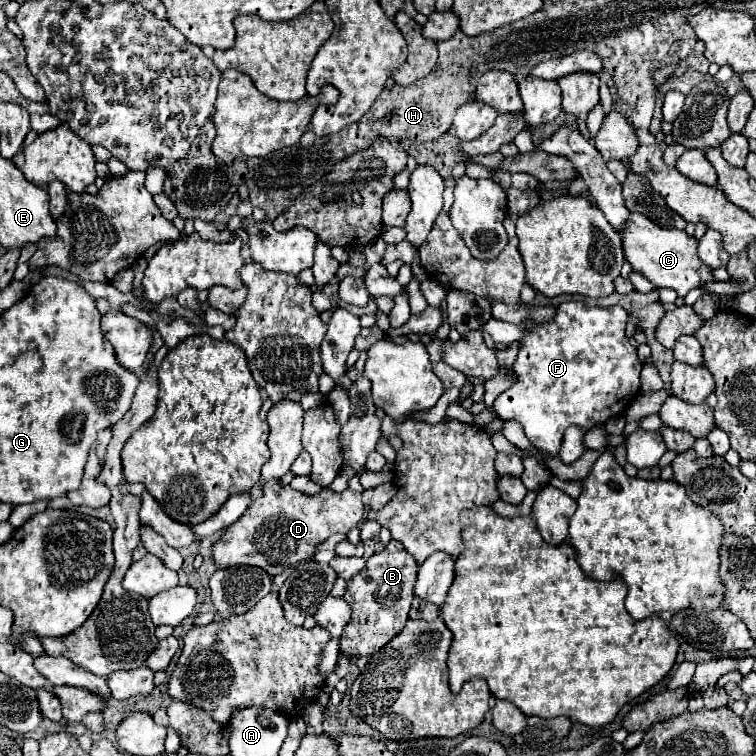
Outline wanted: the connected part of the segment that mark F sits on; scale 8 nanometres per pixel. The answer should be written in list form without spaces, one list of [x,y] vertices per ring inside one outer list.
[[[563,302],[555,308],[555,316],[551,322],[541,322],[541,324],[535,324],[535,322],[521,322],[519,326],[523,328],[523,340],[521,340],[521,346],[519,346],[519,354],[517,354],[517,360],[513,364],[513,372],[519,376],[517,384],[513,384],[511,388],[507,388],[493,404],[493,408],[497,408],[497,414],[501,420],[519,420],[523,430],[525,430],[525,436],[527,440],[537,448],[537,450],[543,450],[551,456],[559,456],[559,448],[561,448],[561,440],[563,440],[563,432],[575,424],[575,426],[589,426],[593,428],[593,424],[605,424],[607,418],[619,414],[619,412],[625,412],[627,404],[637,396],[639,392],[639,372],[641,372],[641,362],[637,358],[637,348],[631,346],[627,334],[625,334],[625,326],[627,326],[627,318],[629,314],[621,308],[621,306],[609,306],[609,308],[603,308],[603,306],[585,306],[583,302]]]

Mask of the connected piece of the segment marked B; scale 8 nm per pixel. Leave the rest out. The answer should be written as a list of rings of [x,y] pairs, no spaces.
[[[391,540],[381,554],[367,560],[365,568],[347,584],[343,600],[351,606],[351,622],[343,630],[341,652],[347,656],[371,656],[385,642],[405,628],[407,614],[413,602],[413,586],[417,578],[417,562],[401,542]]]

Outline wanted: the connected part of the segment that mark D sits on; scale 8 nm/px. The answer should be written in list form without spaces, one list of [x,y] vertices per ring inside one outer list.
[[[277,480],[267,482],[263,496],[253,502],[245,514],[231,526],[213,546],[213,558],[219,566],[261,566],[271,576],[281,574],[285,568],[293,568],[303,560],[313,558],[317,546],[329,536],[357,528],[365,512],[361,494],[351,488],[343,492],[333,492],[321,488],[319,494],[303,494],[291,486],[281,488]]]

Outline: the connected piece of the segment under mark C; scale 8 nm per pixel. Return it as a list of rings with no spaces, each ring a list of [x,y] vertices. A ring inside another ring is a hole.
[[[631,214],[623,234],[625,258],[631,262],[633,270],[641,272],[657,288],[673,288],[681,298],[685,298],[691,288],[713,282],[713,268],[699,260],[697,244],[699,240],[695,236],[689,236],[685,230],[661,228],[643,214]]]

